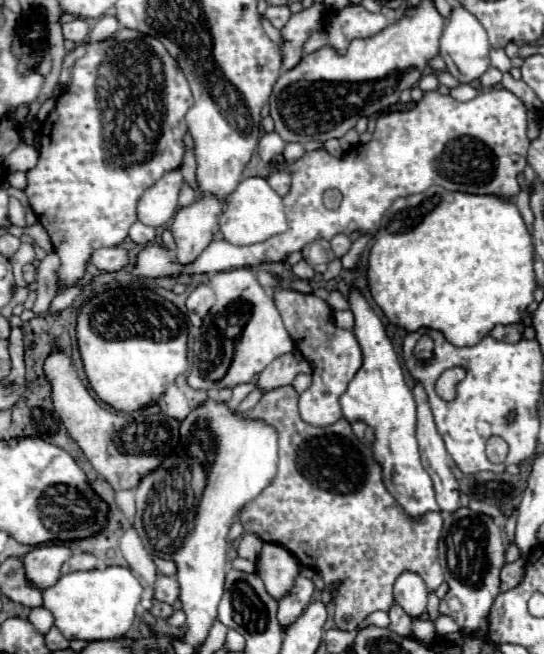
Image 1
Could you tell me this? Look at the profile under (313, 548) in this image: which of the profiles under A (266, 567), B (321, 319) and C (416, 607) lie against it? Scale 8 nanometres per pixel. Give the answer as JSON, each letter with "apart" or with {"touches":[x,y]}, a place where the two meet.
{"A":{"touches":[287,550]},"B":{"touches":[312,423]},"C":{"touches":[410,571]}}

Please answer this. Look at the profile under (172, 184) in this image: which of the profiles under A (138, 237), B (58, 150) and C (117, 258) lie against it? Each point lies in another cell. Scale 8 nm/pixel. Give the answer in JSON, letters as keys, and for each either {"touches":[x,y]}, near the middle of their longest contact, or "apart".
{"A":{"touches":[146,224]},"B":{"touches":[150,187]},"C":"apart"}

